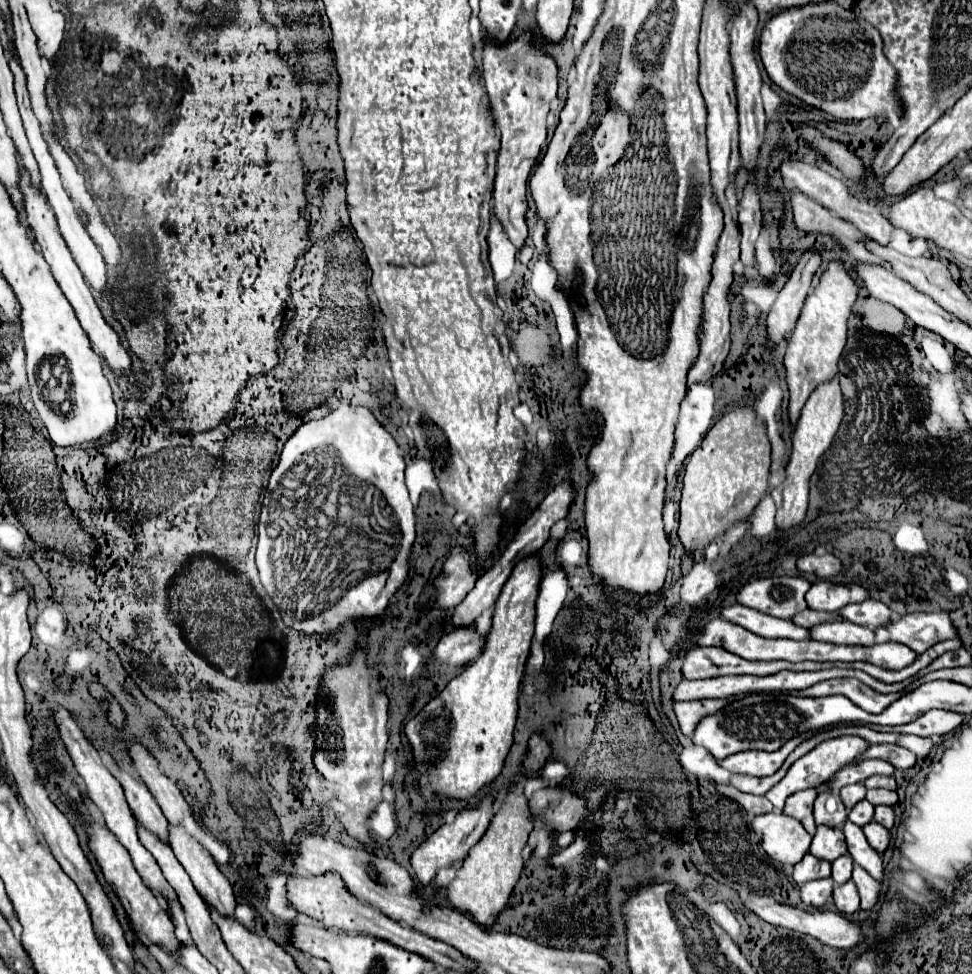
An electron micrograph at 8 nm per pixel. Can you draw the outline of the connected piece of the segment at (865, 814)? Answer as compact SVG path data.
M864 799L864 801L860 801L860 803L856 803L856 805L854 805L854 809L850 811L848 819L850 819L852 823L856 823L858 827L868 825L868 823L874 819L874 805L872 805L872 803L868 803L866 799Z

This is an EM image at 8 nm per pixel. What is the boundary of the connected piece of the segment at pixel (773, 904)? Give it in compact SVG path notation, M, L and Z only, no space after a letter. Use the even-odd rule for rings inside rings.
M750 895L746 901L742 901L746 909L750 909L752 913L756 913L760 919L772 923L772 925L780 925L780 927L786 927L786 929L792 929L792 931L798 931L798 933L806 933L806 935L812 935L814 939L822 941L824 945L830 945L834 949L852 949L856 945L860 945L864 941L864 935L862 935L862 927L860 923L854 923L854 921L848 921L846 917L842 917L840 913L834 913L834 911L802 911L798 907L790 907L790 905L782 905L778 903L776 899L772 899L770 895Z

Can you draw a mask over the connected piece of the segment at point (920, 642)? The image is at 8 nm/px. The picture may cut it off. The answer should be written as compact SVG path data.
M946 611L940 613L908 613L892 619L884 629L890 633L890 641L902 643L916 653L924 653L938 641L956 637L956 629Z

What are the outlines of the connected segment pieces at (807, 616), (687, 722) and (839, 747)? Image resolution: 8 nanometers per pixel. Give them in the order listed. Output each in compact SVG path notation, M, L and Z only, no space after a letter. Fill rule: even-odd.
M806 609L804 613L796 613L796 617L792 617L792 623L794 625L800 625L804 629L810 629L818 623L824 623L824 621L830 621L830 619L840 619L838 615L834 617L832 613L824 613L824 611L812 611L812 609Z
M694 699L694 701L680 701L674 703L674 713L680 725L680 731L684 735L692 735L698 721L704 715L716 713L718 709L726 707L730 703L730 699Z
M838 737L838 739L828 739L828 741L822 741L818 747L814 747L810 753L806 753L804 757L800 757L786 773L786 777L774 785L764 797L774 805L774 811L782 811L784 809L784 801L786 797L790 797L792 793L796 791L802 791L802 789L808 789L808 787L818 787L822 783L826 783L832 773L836 773L838 769L842 769L842 765L848 765L852 759L856 759L860 753L866 751L866 741L860 739L860 737Z

